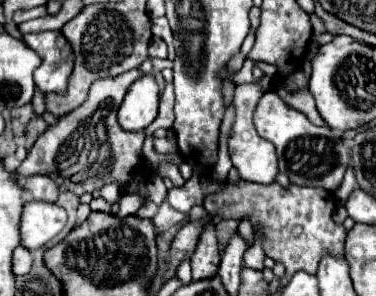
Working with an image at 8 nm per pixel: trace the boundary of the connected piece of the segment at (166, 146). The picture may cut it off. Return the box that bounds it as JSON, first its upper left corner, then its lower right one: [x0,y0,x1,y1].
[154,138,178,154]

